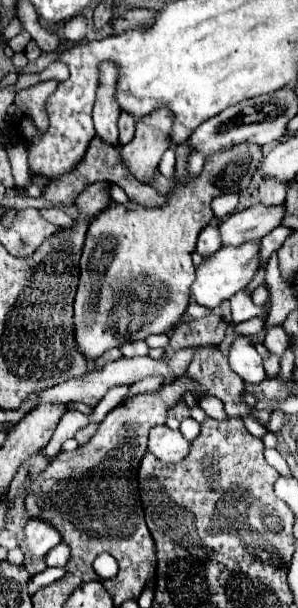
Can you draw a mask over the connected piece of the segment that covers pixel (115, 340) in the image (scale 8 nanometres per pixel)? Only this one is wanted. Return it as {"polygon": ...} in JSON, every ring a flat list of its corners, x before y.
{"polygon":[[241,143,233,149,213,153,205,163,203,173,197,179,181,183,173,193,169,193,167,203,163,207,145,209,133,201,127,205,113,203,95,217,95,221,89,225,87,231,81,255,79,287,73,303,75,343,77,349,83,355,87,355,91,363,97,361,105,351,119,347,123,343,139,339,145,341,149,335,161,335,173,331,173,327,179,323,189,305,189,287,195,279,195,265,191,261,191,253,195,251,199,231,213,221,211,201,223,193,239,193,243,187,247,187,253,175,257,173,261,157,263,157,261,149,253,143]]}

